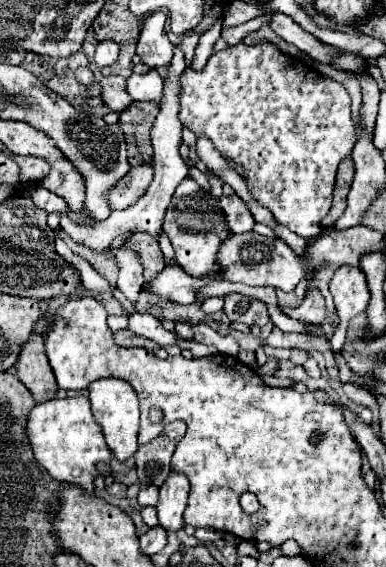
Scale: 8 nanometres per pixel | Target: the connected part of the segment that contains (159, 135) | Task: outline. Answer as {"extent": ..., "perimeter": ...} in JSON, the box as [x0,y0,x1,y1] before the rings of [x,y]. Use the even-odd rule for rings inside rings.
{"extent":[60,48,188,252],"perimeter":[[[180,48],[174,50],[174,58],[170,62],[170,72],[166,76],[166,90],[164,90],[164,100],[160,104],[160,114],[156,116],[154,120],[154,126],[152,126],[152,146],[154,146],[154,180],[152,184],[148,186],[146,194],[136,202],[132,204],[130,208],[126,210],[114,210],[106,220],[98,222],[96,226],[80,226],[80,224],[74,224],[64,212],[60,212],[60,226],[76,240],[76,242],[82,242],[86,246],[90,246],[94,252],[102,252],[104,248],[108,248],[112,244],[114,238],[126,234],[126,232],[146,232],[154,238],[160,236],[162,232],[162,220],[164,220],[164,214],[166,214],[166,208],[172,200],[172,194],[176,190],[176,186],[180,184],[180,180],[184,180],[188,176],[188,166],[184,164],[184,160],[180,158],[178,154],[178,146],[182,142],[182,124],[178,120],[178,78],[180,74],[184,72],[186,68],[186,58],[184,58],[184,52]]]}

